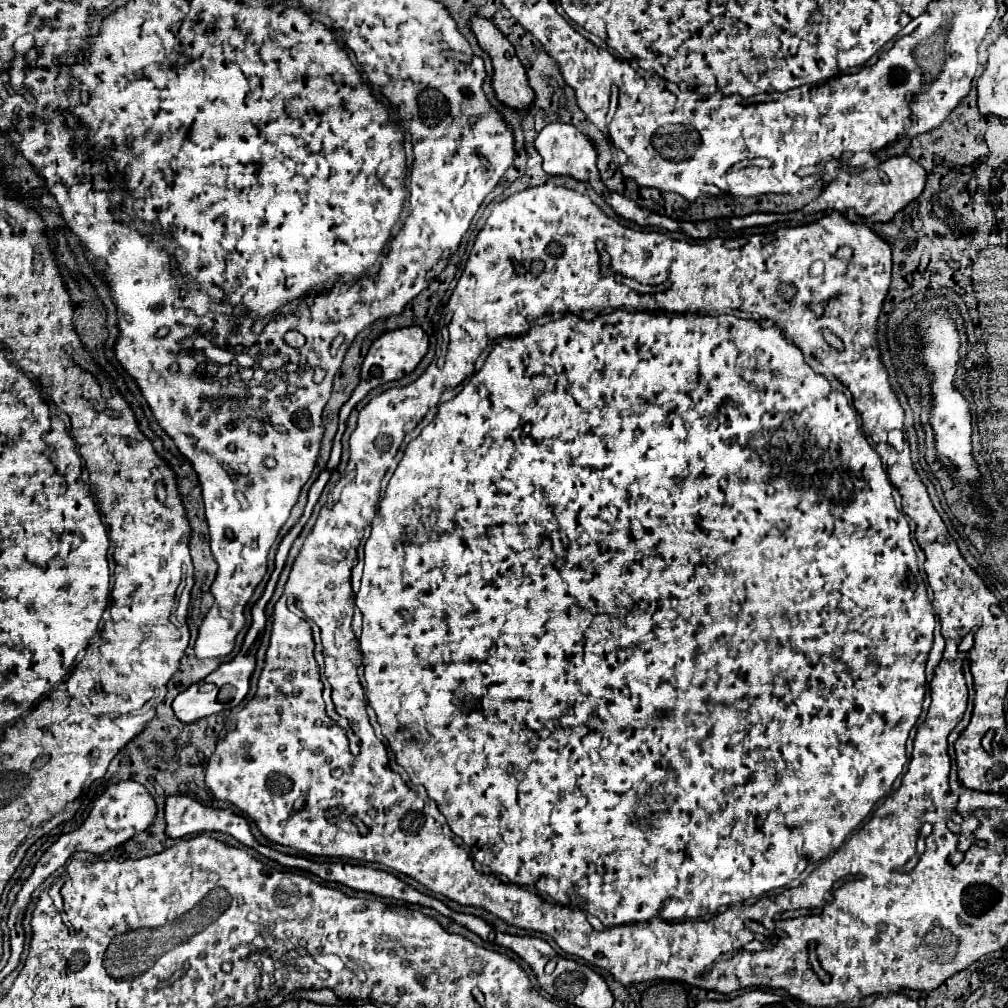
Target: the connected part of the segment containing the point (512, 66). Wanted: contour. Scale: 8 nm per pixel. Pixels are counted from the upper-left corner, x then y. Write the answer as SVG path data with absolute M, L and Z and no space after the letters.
M472 15L470 27L472 27L472 33L476 35L478 45L480 45L486 53L490 53L490 59L492 59L492 63L494 63L494 67L496 67L496 69L494 69L494 83L492 83L492 87L494 87L498 99L500 99L504 105L512 107L512 109L524 109L524 107L528 107L528 105L532 103L532 99L534 99L534 91L530 89L530 85L528 85L528 81L526 81L526 69L520 65L520 61L518 61L518 57L516 57L516 53L514 53L514 49L512 49L512 43L510 43L510 41L500 33L500 29L496 29L496 25L494 25L492 21L488 21L486 17Z

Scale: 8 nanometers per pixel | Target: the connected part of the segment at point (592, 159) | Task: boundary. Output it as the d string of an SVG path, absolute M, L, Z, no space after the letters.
M566 123L546 125L536 137L536 151L542 155L544 171L548 175L568 175L576 181L590 183L600 195L606 193L606 187L600 181L600 173L596 169L596 149L592 141L588 141L588 137L584 137L578 129L574 129L574 125L566 125Z

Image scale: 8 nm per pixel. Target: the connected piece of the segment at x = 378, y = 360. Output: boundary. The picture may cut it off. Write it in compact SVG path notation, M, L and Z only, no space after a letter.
M404 327L380 335L362 367L382 367L383 383L402 379L412 373L428 351L428 335L422 327Z

